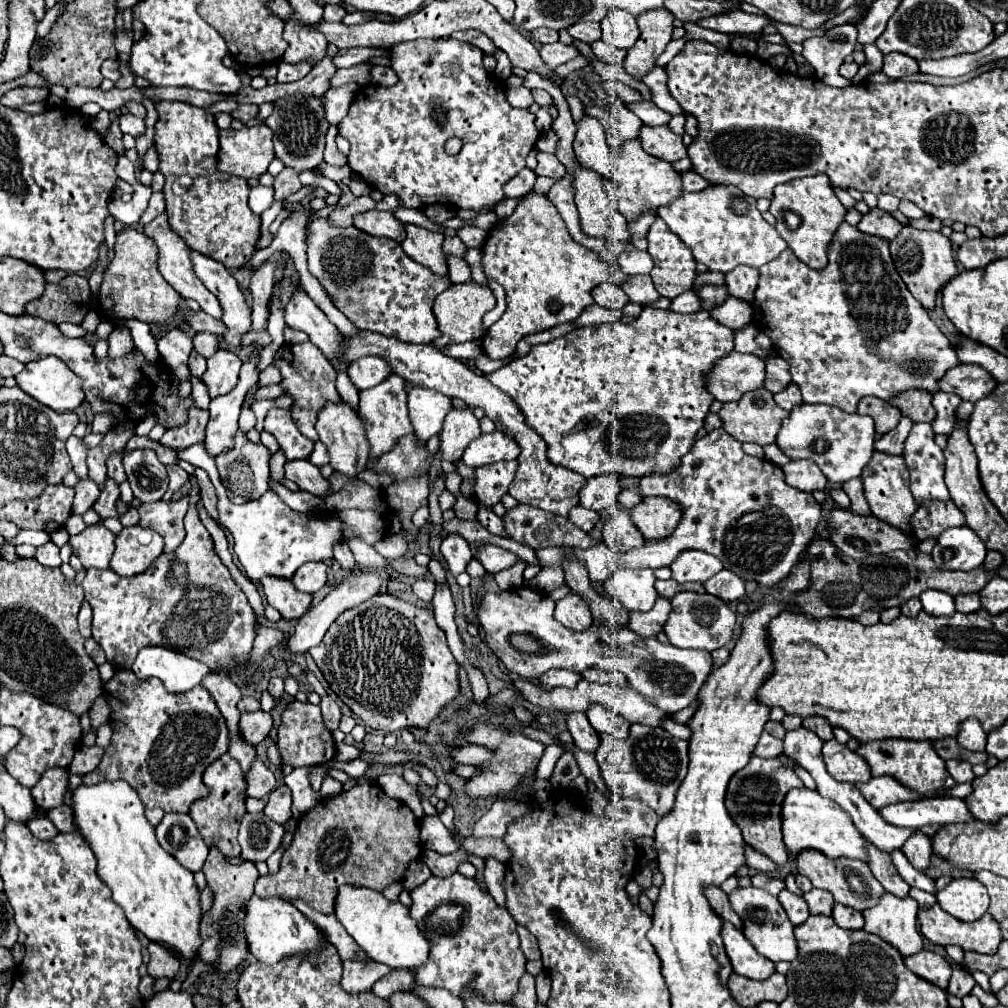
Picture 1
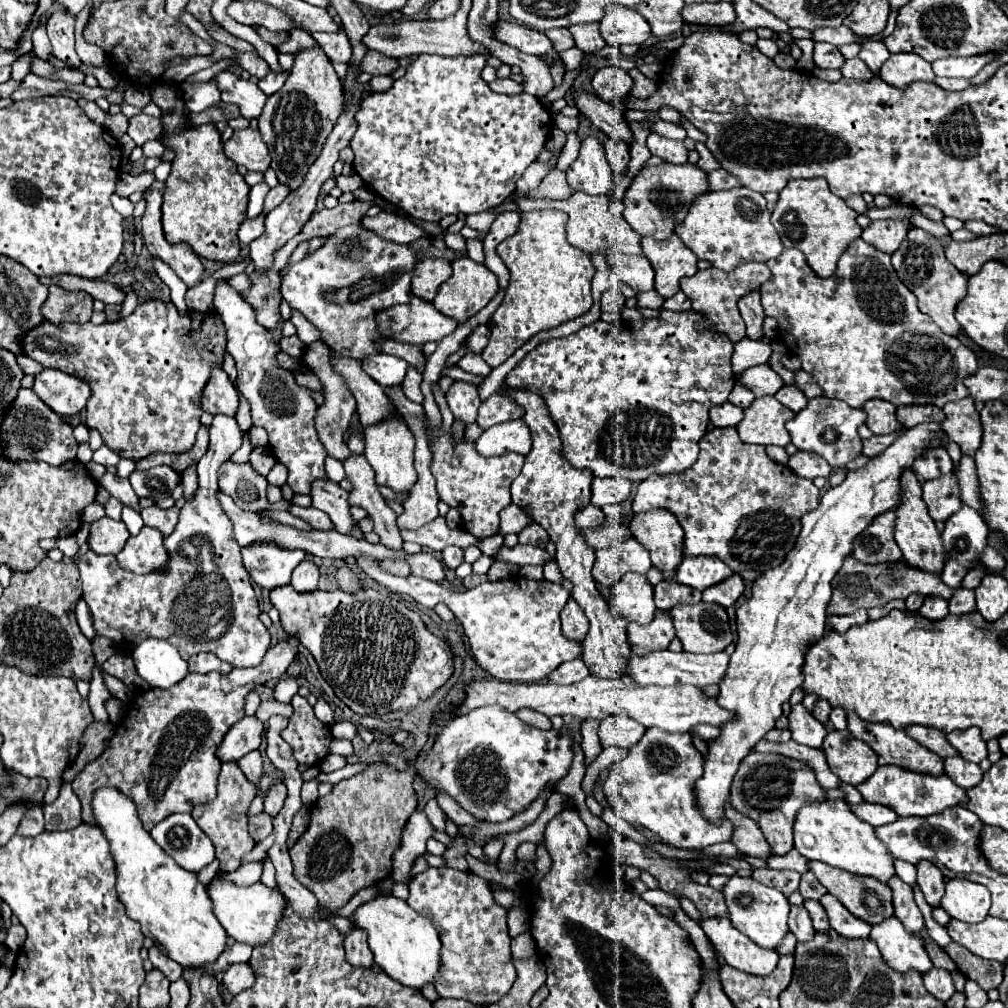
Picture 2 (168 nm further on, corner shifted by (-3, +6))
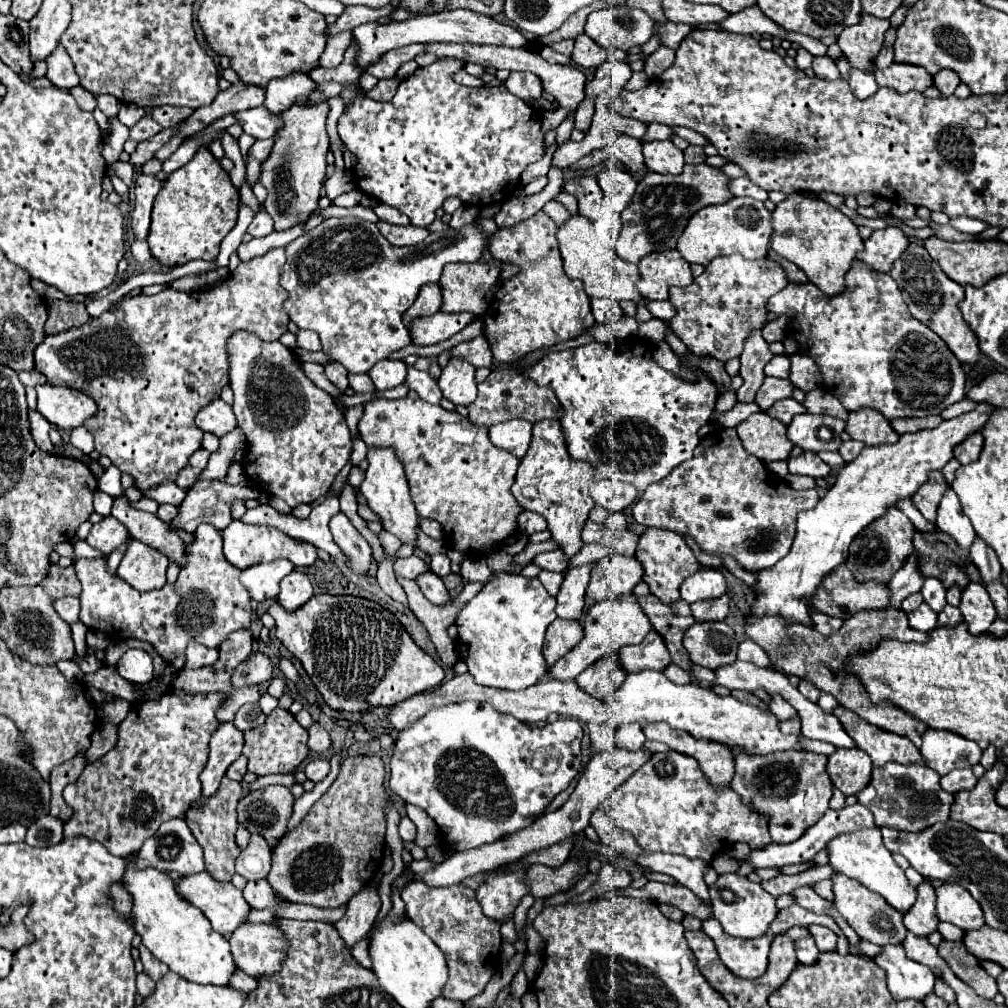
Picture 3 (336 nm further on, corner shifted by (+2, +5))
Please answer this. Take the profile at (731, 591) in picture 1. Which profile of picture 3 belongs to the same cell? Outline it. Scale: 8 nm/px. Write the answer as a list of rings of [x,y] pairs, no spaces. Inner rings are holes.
[[[712,598],[712,602],[696,602],[692,604],[692,616],[698,622],[708,622],[708,620],[724,620],[728,616],[728,602],[730,598]]]

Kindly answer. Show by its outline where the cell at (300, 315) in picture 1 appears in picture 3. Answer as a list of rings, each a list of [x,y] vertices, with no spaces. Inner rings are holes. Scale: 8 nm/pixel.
[[[376,398],[364,402],[362,406],[364,414],[358,422],[362,440],[368,446],[390,446],[396,450],[396,456],[404,464],[408,476],[416,512],[422,518],[434,518],[442,524],[448,548],[460,550],[466,556],[482,556],[488,544],[502,542],[516,532],[516,516],[520,512],[520,506],[516,504],[516,498],[510,494],[510,486],[514,484],[520,460],[504,450],[498,450],[488,440],[486,426],[474,426],[468,418],[462,418],[458,412],[448,412],[442,406],[434,406],[424,400]]]

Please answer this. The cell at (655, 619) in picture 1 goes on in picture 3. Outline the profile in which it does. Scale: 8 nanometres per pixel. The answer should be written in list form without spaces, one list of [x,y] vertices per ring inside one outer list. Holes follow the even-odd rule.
[[[650,630],[644,642],[640,642],[640,646],[624,646],[618,652],[618,656],[620,656],[620,666],[626,672],[640,672],[646,668],[664,670],[672,662],[668,648],[664,646],[664,638],[660,640],[656,630]]]

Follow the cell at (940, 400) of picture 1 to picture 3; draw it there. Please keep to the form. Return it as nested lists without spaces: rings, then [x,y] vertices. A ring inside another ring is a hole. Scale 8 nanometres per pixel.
[[[972,434],[972,438],[966,438],[964,442],[960,442],[960,446],[956,446],[954,450],[954,458],[960,460],[962,464],[970,464],[980,456],[982,450],[982,434]]]

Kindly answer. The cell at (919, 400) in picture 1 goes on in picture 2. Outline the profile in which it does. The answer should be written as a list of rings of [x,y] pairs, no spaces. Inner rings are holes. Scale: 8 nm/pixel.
[[[909,405],[909,407],[897,409],[897,421],[905,429],[911,429],[919,423],[931,423],[931,421],[941,423],[943,419],[945,419],[945,413],[941,409],[933,409],[933,405]]]

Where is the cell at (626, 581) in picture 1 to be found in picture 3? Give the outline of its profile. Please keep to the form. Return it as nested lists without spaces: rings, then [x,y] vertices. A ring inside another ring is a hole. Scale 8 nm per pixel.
[[[624,594],[620,598],[612,598],[612,600],[604,600],[604,602],[596,602],[584,620],[584,638],[582,642],[572,648],[564,658],[560,658],[552,668],[550,668],[550,676],[554,680],[560,682],[570,682],[574,680],[586,666],[590,666],[592,662],[596,662],[602,656],[610,656],[614,652],[618,652],[622,646],[626,644],[640,644],[642,638],[652,630],[648,616],[640,610],[638,598],[634,594]]]

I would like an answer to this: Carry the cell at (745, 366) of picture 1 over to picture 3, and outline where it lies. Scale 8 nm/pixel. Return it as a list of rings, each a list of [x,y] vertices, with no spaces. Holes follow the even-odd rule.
[[[764,378],[760,390],[756,392],[756,404],[762,410],[768,410],[774,402],[778,402],[780,398],[788,398],[792,394],[792,382],[790,380],[782,380],[782,378]]]

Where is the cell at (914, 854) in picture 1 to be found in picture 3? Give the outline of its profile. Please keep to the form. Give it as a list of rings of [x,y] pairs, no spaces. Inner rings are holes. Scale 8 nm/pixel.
[[[924,880],[918,886],[918,898],[912,904],[912,910],[904,914],[904,926],[912,930],[916,936],[928,936],[936,930],[938,918],[936,918],[936,888],[930,884],[930,880]]]

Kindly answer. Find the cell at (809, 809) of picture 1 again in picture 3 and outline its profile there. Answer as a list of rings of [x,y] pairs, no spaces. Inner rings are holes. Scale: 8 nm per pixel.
[[[878,828],[840,834],[838,838],[832,838],[828,842],[826,852],[828,852],[828,864],[832,864],[832,868],[836,872],[840,872],[848,878],[854,878],[862,886],[866,886],[868,890],[884,896],[892,908],[906,912],[916,902],[916,888],[910,886],[904,872],[898,868],[892,854],[886,850],[886,846],[882,842],[882,834]]]

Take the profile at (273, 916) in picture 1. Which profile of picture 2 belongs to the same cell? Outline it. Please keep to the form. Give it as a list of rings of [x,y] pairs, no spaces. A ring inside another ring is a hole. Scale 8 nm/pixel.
[[[215,879],[207,885],[207,895],[213,901],[213,913],[217,921],[223,925],[223,929],[241,943],[247,945],[263,945],[273,937],[277,929],[277,921],[285,913],[285,899],[277,889],[269,889],[261,883],[255,883],[251,887],[237,887],[235,883]]]

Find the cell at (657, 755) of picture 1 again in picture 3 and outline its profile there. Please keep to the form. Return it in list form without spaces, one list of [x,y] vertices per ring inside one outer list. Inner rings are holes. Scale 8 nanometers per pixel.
[[[676,750],[652,754],[650,760],[644,766],[640,766],[640,770],[636,770],[636,774],[632,774],[624,784],[612,790],[612,794],[602,804],[602,810],[614,820],[618,828],[630,832],[636,838],[636,842],[648,852],[682,854],[692,860],[702,858],[710,862],[712,856],[720,852],[724,844],[746,842],[750,848],[760,848],[772,842],[768,834],[768,820],[762,814],[744,806],[740,802],[740,796],[732,788],[724,788],[724,790],[712,788],[710,782],[700,772],[698,762]]]

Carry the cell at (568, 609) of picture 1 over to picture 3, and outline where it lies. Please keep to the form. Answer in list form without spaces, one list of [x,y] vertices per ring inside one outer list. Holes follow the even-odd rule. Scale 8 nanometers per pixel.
[[[556,618],[548,630],[546,630],[546,642],[544,642],[544,656],[548,666],[552,666],[556,660],[560,660],[566,652],[570,652],[574,646],[580,644],[584,630],[578,620],[564,620]]]

